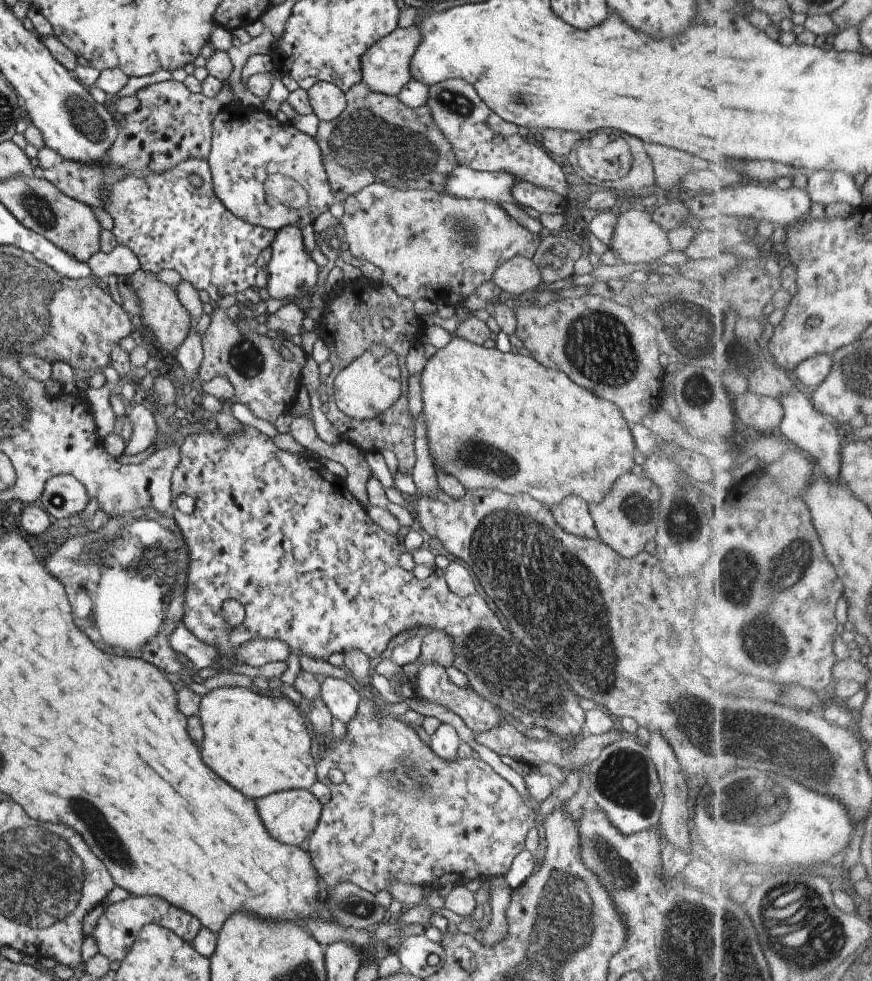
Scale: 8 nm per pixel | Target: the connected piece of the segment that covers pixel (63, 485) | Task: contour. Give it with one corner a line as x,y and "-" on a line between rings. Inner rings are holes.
54,475
45,483
40,499
39,507
57,520
73,518
85,508
88,497
83,486
70,475

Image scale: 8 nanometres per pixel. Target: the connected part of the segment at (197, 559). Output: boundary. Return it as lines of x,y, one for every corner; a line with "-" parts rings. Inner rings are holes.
241,424
236,433
230,437
223,435
218,429
215,432
199,430
190,433
180,447
180,460
173,470
170,479
170,498
174,502
179,494
190,496
195,501
195,508
191,514
181,514
177,509
173,511
172,520
177,526
178,532
184,541
186,547
186,558
188,559
186,578
184,583
184,594
182,597
182,618
181,624
198,642
209,644
220,657
216,659
211,666
220,666
221,669
227,669
231,665
239,665
232,655
243,644
254,639
275,640
283,642
290,654
305,655
317,660
326,660
333,653
347,653
352,649
358,649
368,658
379,656
390,638
393,638
399,632
411,627
424,626
429,629
442,631
446,636
453,640
454,660
452,666
467,677
469,687
476,692
478,696
489,700
501,710
509,714
521,729
531,727
545,727
555,733
554,739
561,741
578,741
586,734
584,724
584,712
578,706
577,697
569,686
551,670
545,662
541,660
528,649
525,649
517,640
512,638
509,630
505,630
495,617
495,614
489,610
487,604
477,593
458,598
452,594
444,582
443,570
433,568
431,574
424,580
417,580
413,574
405,572
399,567
398,557
403,550
395,535
384,532
379,526
375,525
369,519
366,511
361,504
347,491
343,479
328,472
315,458
297,455
279,450
272,443
272,438
258,432
255,428
-
230,598
239,602
244,609
244,618
241,625
235,629
226,628
220,614
221,604

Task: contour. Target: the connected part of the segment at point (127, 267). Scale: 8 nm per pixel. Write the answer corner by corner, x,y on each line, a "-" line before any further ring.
118,243
109,252
94,253
85,264
90,269
91,275
103,279
111,275
116,277
122,275
127,278
140,268
138,259
128,246

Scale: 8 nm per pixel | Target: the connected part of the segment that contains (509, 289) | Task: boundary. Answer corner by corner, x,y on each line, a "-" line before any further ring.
512,257
498,265
489,280
501,292
520,295
535,288
540,280
540,272
535,262
527,257

